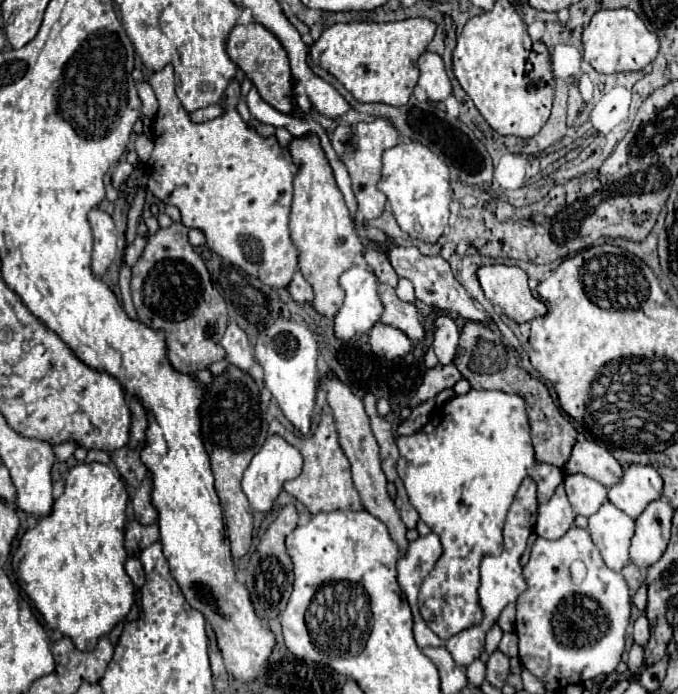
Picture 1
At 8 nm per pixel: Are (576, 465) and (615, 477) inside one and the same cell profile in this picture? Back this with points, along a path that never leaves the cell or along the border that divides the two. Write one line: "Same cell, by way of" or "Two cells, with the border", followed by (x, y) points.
Same cell, by way of (595, 470)

